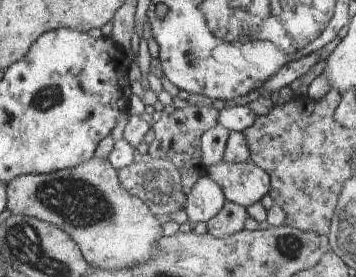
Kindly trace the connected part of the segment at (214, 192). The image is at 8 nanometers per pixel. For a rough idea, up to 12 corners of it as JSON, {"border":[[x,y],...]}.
{"border":[[210,174],[185,199],[189,222],[208,223],[224,209],[224,190]]}

